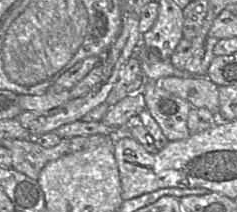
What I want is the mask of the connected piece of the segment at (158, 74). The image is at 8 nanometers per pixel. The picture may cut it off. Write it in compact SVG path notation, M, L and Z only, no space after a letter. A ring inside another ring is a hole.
M141 37L141 42L139 42L134 49L133 57L136 57L139 60L142 71L149 81L159 82L168 76L176 76L182 78L200 77L192 76L185 70L176 69L172 65L170 58L163 59L159 56L159 54L151 52L143 44L143 37Z

